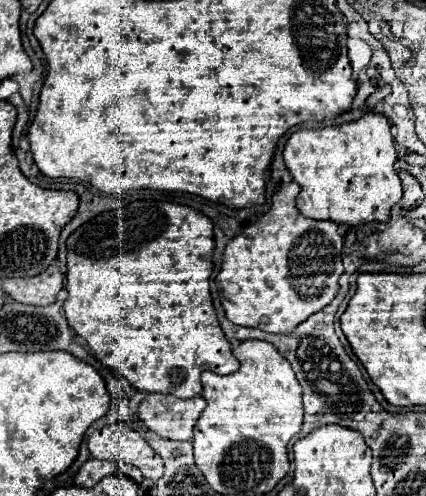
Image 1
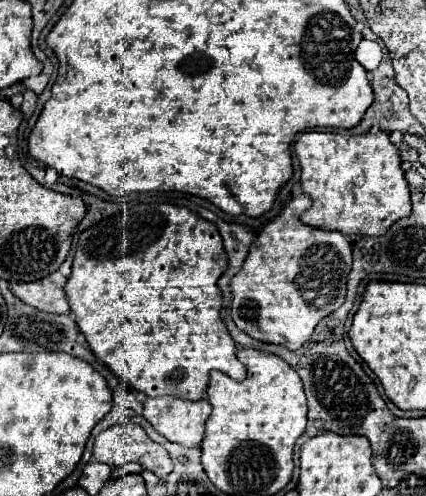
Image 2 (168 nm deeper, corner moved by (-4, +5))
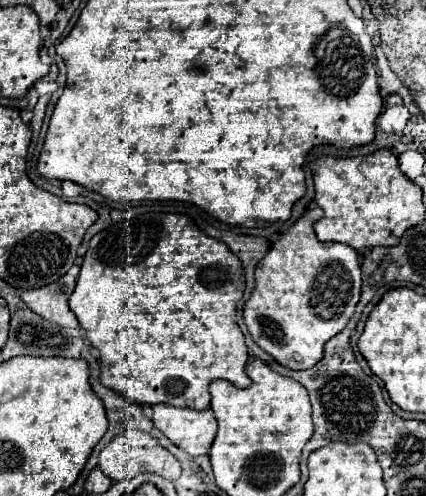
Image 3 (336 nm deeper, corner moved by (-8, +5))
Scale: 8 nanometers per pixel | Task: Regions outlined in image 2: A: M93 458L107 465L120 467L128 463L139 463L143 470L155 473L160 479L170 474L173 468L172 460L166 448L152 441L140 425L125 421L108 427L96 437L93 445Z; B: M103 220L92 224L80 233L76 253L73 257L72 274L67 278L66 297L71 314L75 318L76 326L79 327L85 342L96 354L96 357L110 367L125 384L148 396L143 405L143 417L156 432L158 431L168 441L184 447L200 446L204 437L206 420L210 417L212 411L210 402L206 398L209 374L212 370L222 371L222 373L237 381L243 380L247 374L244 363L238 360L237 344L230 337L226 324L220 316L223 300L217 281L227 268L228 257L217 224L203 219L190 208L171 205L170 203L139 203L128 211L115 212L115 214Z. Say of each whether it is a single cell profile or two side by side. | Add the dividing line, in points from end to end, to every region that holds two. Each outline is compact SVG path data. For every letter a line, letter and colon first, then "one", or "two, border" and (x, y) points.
A: one
B: two, border (148, 396), (170, 395), (189, 400), (205, 397)

